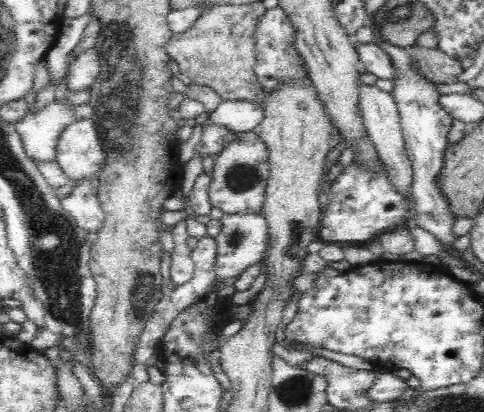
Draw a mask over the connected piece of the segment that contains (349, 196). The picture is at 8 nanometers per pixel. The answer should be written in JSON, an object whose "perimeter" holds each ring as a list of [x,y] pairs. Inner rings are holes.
{"perimeter":[[[352,163],[342,172],[328,191],[330,204],[321,218],[320,239],[329,241],[329,244],[349,241],[349,243],[366,246],[381,231],[407,224],[405,202],[389,184],[385,168],[382,169],[383,173],[377,177],[370,175],[357,163]]]}

